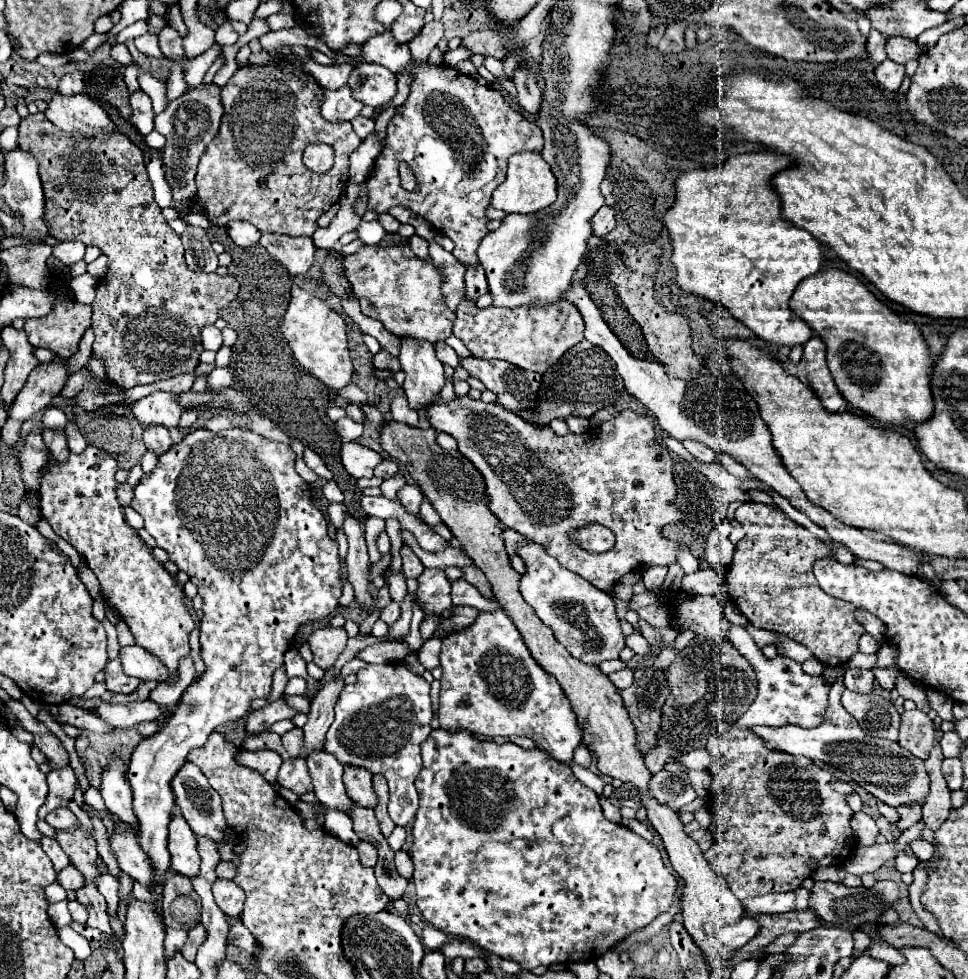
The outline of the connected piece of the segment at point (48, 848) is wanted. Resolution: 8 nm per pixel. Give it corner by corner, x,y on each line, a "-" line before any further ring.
42,836
42,838
40,838
40,842
42,842
42,850
44,850
44,852
48,854
48,858
52,860
52,864
54,864
56,872
58,872
58,870
62,870
64,866
68,866
68,864
70,864
70,860
68,860
68,856
64,856
64,852
62,852
60,844
56,844
52,838

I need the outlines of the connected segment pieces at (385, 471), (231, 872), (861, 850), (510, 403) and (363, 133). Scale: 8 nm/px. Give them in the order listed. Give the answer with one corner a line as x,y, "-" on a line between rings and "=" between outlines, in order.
382,460
376,468
374,468
374,476
380,476
380,478
388,478
392,474
396,474
398,470
398,464
394,460
=
220,862
216,867
218,878
233,880
236,876
236,867
232,862
=
920,820
912,828
904,830
894,842
874,844
874,846
858,846
854,850
854,854
844,862
846,872
856,874
856,876
862,876
866,872
876,872
886,860
902,854
912,840
922,838
922,830
924,830
924,822
=
476,356
460,358
460,366
492,390
506,410
518,412
520,408
532,408
536,404
540,374
526,372
504,360
480,360
=
356,116
356,120
352,120
352,126
354,126
354,132
364,140
372,132
374,120
372,118
364,118
364,116

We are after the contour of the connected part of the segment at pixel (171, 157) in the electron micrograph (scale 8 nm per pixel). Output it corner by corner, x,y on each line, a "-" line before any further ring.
200,84
196,88
190,88
180,98
168,102
166,110
156,116
156,130
166,136
168,146
162,148
162,162
164,162
164,176
172,186
174,194
174,208
180,212
188,212
190,200
196,196
196,166
200,156
204,154
204,148
216,138
220,130
220,120
224,114
224,106
220,100
220,86
212,84

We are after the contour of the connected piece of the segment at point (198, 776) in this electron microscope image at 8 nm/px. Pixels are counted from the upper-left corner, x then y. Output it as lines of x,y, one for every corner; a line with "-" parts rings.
186,762
178,774
172,780
172,792
176,796
176,806
180,808
184,820
190,824
190,828
194,830
194,834
198,836
208,836
216,842
222,842
224,830
226,830
226,820
222,816
222,804
220,804
220,796
212,790
212,786
208,784
206,776
202,774
200,768
196,768
196,764

